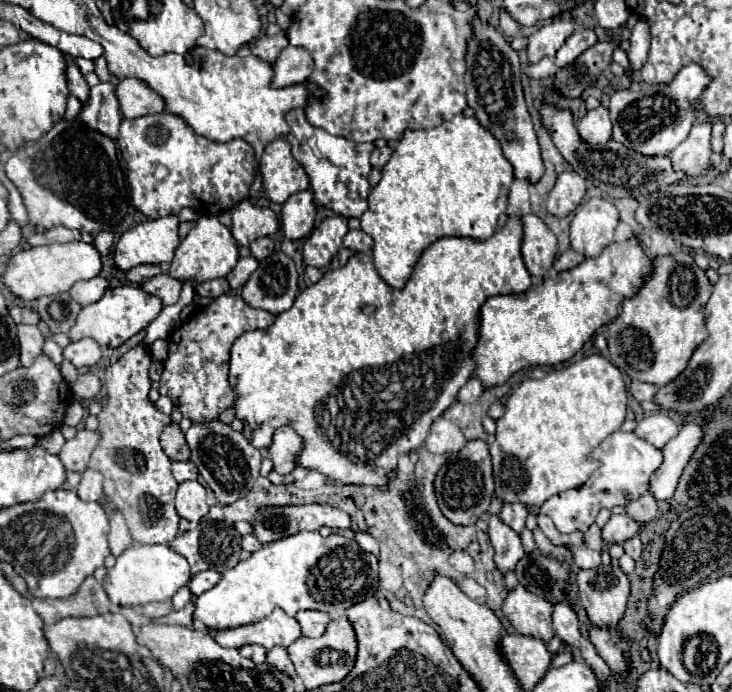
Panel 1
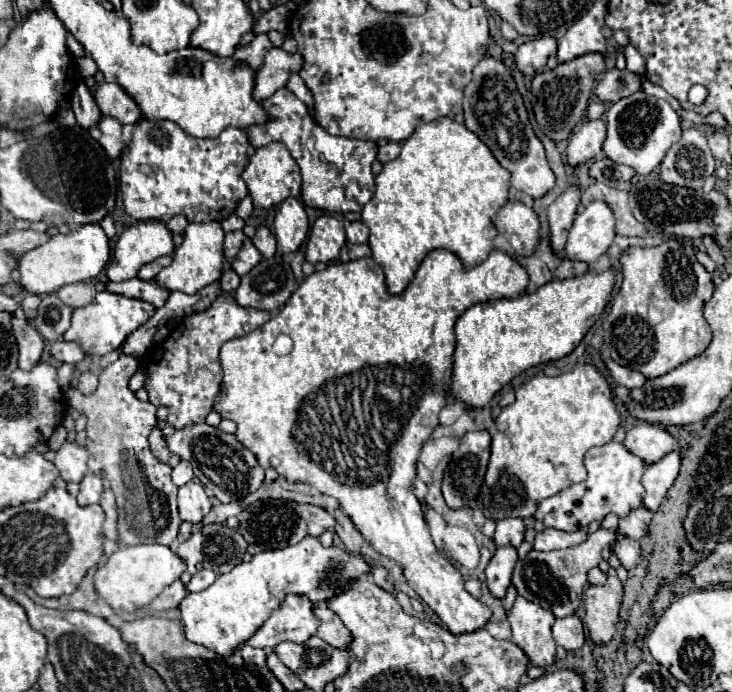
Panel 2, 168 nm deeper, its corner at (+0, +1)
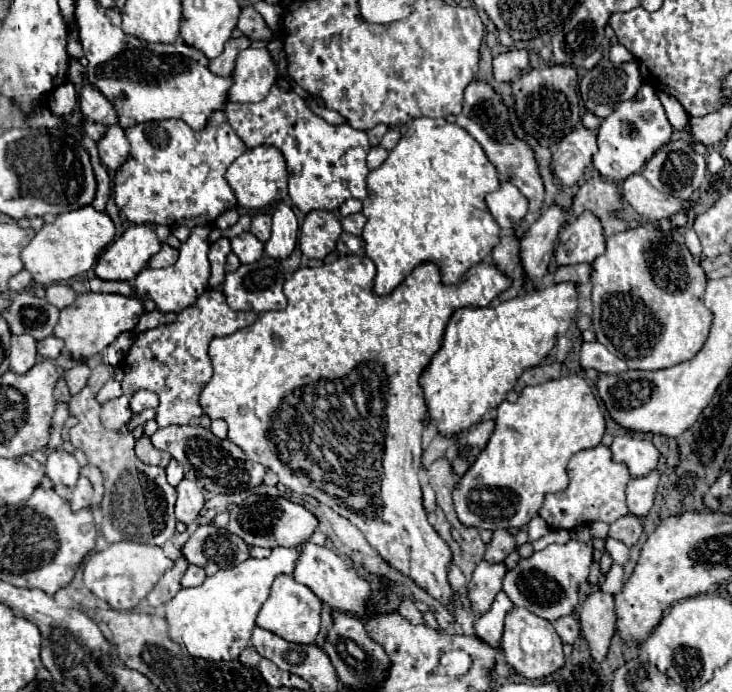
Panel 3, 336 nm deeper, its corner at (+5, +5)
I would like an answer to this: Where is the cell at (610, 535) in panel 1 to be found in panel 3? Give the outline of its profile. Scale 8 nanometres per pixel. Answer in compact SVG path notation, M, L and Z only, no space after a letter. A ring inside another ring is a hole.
M571 539L565 545L549 545L543 551L533 553L527 559L521 559L517 567L507 571L503 577L503 591L507 597L531 613L555 621L563 615L571 615L577 607L579 585L589 577L589 569L593 563L593 545Z

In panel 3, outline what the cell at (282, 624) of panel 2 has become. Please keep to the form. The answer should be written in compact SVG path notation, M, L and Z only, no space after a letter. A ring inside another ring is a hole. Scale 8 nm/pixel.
M279 575L273 581L269 599L265 601L265 605L259 611L257 627L283 637L285 641L315 643L315 637L319 633L319 625L321 625L321 607L323 607L321 599L309 587L303 587L301 583L297 583L289 575Z

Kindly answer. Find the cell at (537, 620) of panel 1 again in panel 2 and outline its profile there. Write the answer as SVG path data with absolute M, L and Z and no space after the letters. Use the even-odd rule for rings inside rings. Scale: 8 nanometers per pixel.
M518 597L508 611L512 625L512 643L516 643L534 667L552 667L556 661L556 641L552 637L552 623L556 617L540 605Z

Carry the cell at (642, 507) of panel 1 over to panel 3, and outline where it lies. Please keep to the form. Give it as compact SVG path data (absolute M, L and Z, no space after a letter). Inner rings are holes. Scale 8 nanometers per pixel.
M631 513L623 515L615 523L611 523L609 537L619 539L619 541L627 543L629 547L633 547L641 537L641 519L637 515L631 515Z

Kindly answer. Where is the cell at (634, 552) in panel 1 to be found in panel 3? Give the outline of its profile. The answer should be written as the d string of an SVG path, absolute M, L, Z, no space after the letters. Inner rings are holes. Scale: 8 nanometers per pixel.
M609 537L609 539L605 541L605 549L607 549L609 555L613 557L613 561L619 563L619 565L625 565L625 563L629 561L629 551L631 551L631 547L627 547L625 543Z

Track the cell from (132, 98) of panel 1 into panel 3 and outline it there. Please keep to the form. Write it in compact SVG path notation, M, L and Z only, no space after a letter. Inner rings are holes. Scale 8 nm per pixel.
M85 85L79 97L79 105L81 105L81 113L83 117L91 119L91 121L99 121L103 125L111 125L111 123L119 123L117 111L113 107L113 103L93 85Z

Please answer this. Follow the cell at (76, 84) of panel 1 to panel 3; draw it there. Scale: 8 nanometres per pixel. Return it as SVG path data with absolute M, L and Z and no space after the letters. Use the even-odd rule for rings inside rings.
M83 121L83 129L85 133L93 139L93 141L99 141L103 137L103 131L105 131L105 125L103 123L91 123L91 121Z

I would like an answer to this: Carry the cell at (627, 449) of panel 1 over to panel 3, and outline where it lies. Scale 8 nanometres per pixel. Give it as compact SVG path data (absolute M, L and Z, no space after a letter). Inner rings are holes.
M597 445L591 449L583 449L575 453L569 461L569 487L561 493L545 495L543 507L539 509L539 515L547 521L551 529L567 529L587 525L593 521L605 521L613 523L619 517L627 515L627 501L625 501L625 489L631 481L631 473L625 463L613 461L613 453L607 445Z

